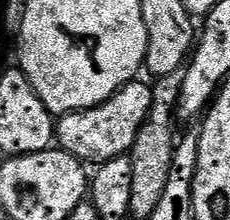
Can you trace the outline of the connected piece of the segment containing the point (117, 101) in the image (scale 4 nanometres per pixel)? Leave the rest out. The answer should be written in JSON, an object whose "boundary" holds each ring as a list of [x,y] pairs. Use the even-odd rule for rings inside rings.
{"boundary":[[[137,78],[124,84],[109,100],[98,106],[59,117],[55,138],[59,151],[68,152],[81,162],[92,163],[92,166],[99,166],[110,158],[129,155],[134,138],[138,138],[138,130],[142,130],[142,122],[146,122],[152,101],[152,84],[143,84],[142,81]]]}

